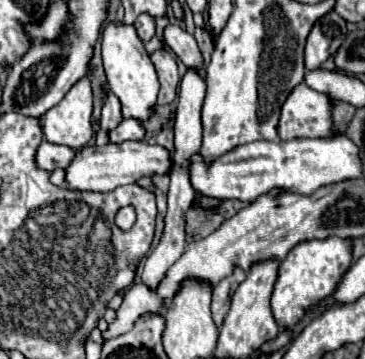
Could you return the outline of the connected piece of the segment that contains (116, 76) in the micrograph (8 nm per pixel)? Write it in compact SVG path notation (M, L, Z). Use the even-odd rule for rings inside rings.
M107 22L101 34L101 54L103 54L107 84L111 92L121 100L123 118L139 118L143 122L149 120L149 116L153 114L151 108L157 102L159 80L135 28L125 22Z

